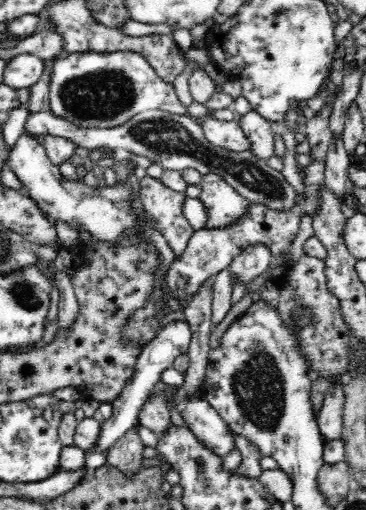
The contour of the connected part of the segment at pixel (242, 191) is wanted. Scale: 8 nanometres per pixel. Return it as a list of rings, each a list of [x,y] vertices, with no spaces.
[[[149,109],[134,115],[122,125],[109,128],[78,127],[50,111],[40,111],[29,115],[24,130],[36,137],[54,135],[71,141],[76,148],[95,150],[122,150],[137,156],[148,157],[151,163],[160,165],[163,171],[195,169],[206,176],[215,174],[225,179],[236,193],[247,199],[250,204],[258,204],[272,211],[292,211],[298,203],[296,189],[286,180],[282,172],[270,168],[267,160],[256,159],[250,151],[234,152],[210,146],[200,126],[186,115],[169,111]]]

